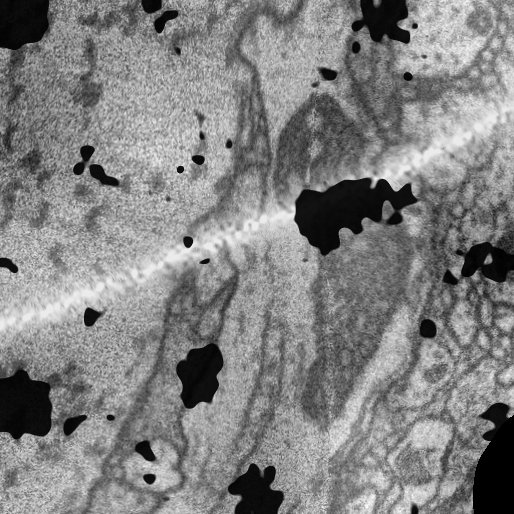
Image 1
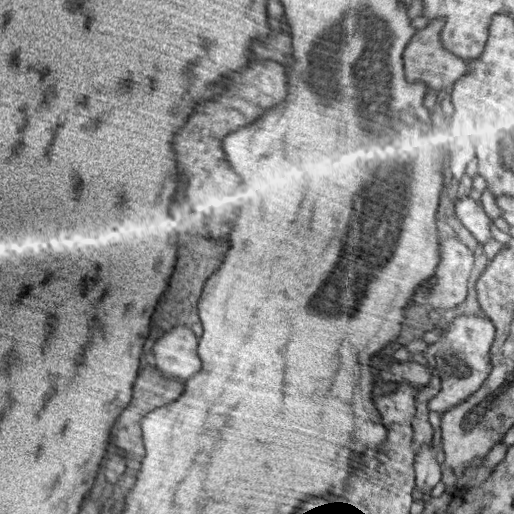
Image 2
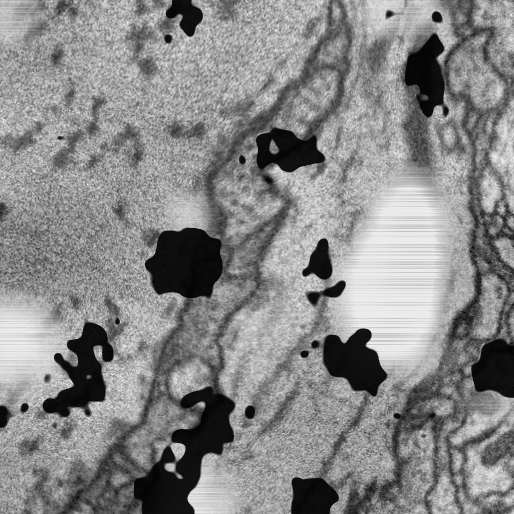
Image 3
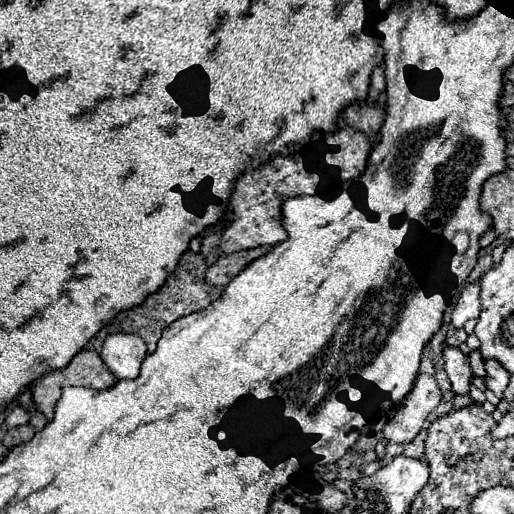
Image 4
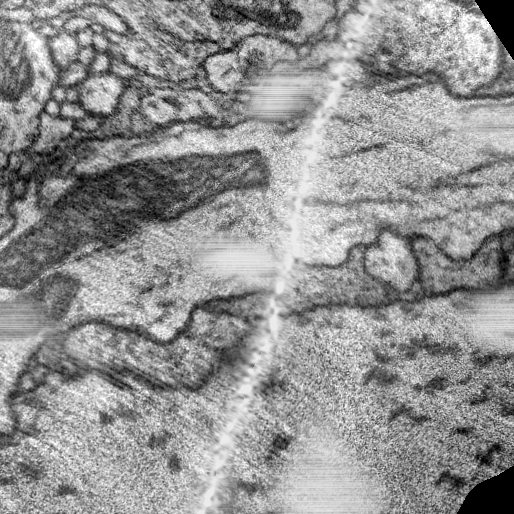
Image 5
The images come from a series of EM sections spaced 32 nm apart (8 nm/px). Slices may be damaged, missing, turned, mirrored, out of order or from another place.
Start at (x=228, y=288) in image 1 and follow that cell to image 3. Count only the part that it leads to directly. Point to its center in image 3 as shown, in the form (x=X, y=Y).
(x=242, y=263)

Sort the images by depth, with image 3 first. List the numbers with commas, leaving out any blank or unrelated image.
3, 4, 2, 5, 1

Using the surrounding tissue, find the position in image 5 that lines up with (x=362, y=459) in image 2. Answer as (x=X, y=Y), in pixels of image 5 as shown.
(x=387, y=68)

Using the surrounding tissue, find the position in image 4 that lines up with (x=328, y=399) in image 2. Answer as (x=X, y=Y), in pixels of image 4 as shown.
(x=226, y=466)

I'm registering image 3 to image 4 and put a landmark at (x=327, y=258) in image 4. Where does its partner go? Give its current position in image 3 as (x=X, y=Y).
(x=337, y=207)

